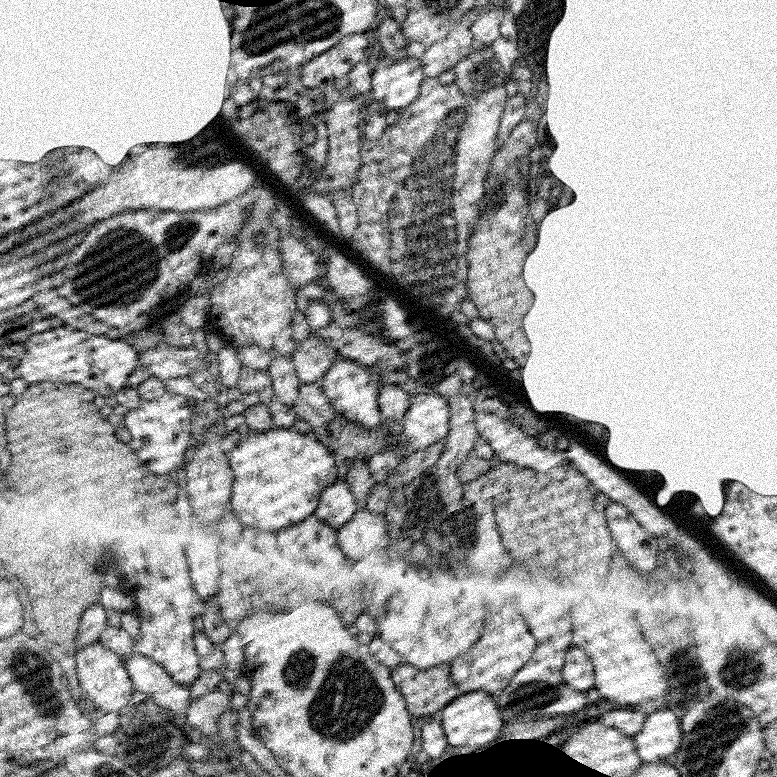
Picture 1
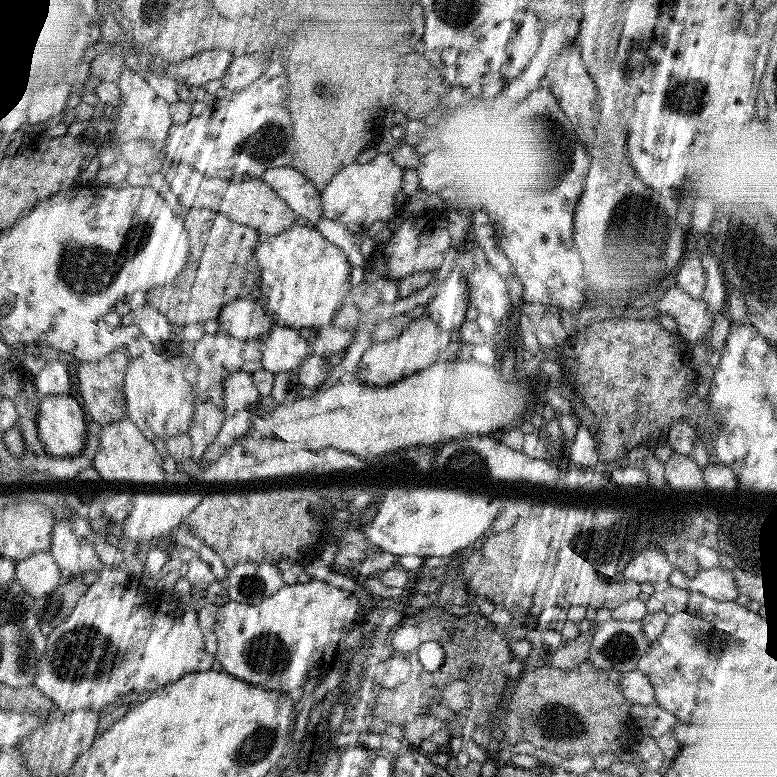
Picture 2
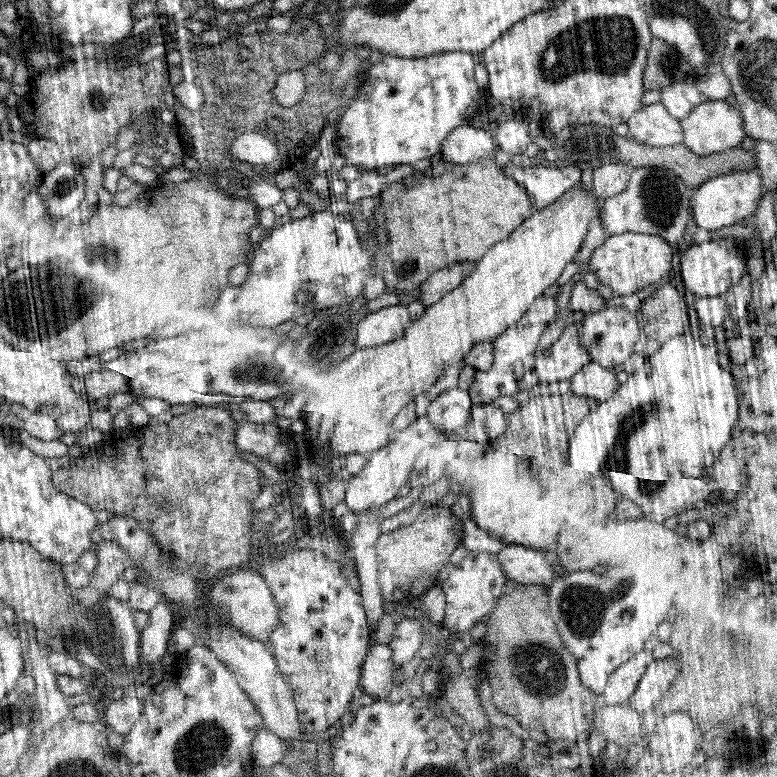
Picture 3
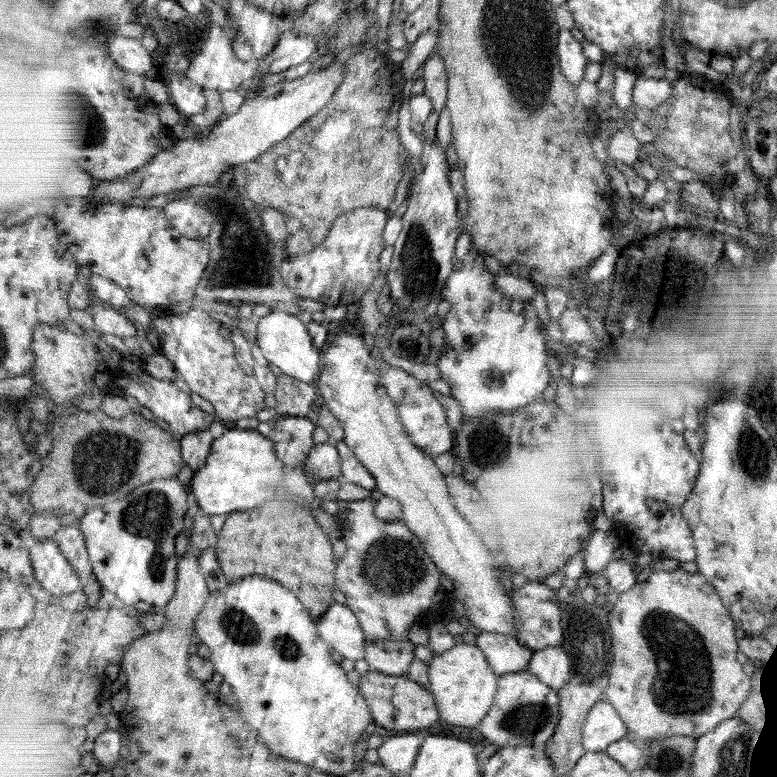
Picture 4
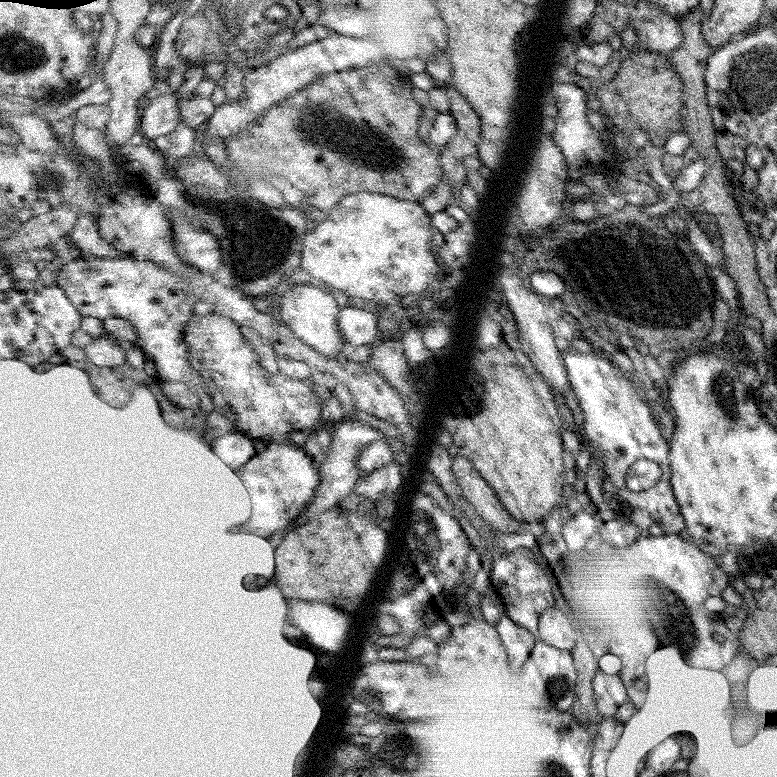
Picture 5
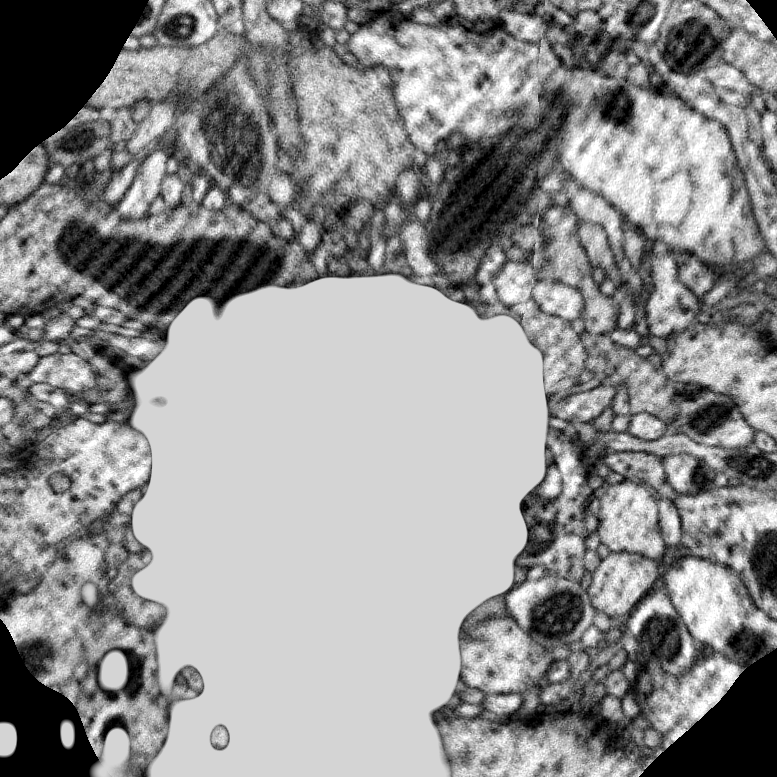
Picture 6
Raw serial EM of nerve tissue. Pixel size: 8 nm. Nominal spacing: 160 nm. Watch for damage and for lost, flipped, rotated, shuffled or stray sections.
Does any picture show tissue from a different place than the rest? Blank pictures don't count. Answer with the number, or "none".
none

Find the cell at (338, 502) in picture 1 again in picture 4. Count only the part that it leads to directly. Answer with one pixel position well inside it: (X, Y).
(324, 464)

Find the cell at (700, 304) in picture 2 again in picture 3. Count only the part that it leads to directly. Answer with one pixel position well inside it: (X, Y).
(113, 560)

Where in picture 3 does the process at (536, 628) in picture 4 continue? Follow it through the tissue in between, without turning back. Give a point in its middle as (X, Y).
(544, 184)

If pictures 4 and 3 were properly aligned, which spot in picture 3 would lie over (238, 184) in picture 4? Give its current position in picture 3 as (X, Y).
(219, 575)

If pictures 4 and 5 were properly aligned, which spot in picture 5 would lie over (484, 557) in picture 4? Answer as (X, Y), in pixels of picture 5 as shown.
(480, 525)

